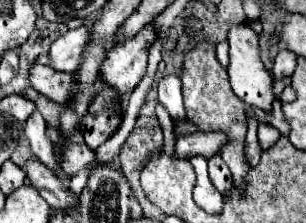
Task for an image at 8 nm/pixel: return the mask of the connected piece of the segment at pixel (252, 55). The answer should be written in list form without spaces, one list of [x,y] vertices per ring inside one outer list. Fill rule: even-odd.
[[[233,24],[229,26],[229,32],[227,32],[227,42],[229,42],[229,80],[231,80],[231,88],[233,92],[247,104],[251,106],[257,106],[257,108],[263,108],[263,110],[269,110],[271,108],[271,102],[273,102],[273,92],[271,92],[271,86],[273,86],[273,80],[269,76],[269,72],[265,70],[263,62],[259,60],[259,46],[257,46],[257,34],[245,26],[245,24]]]

